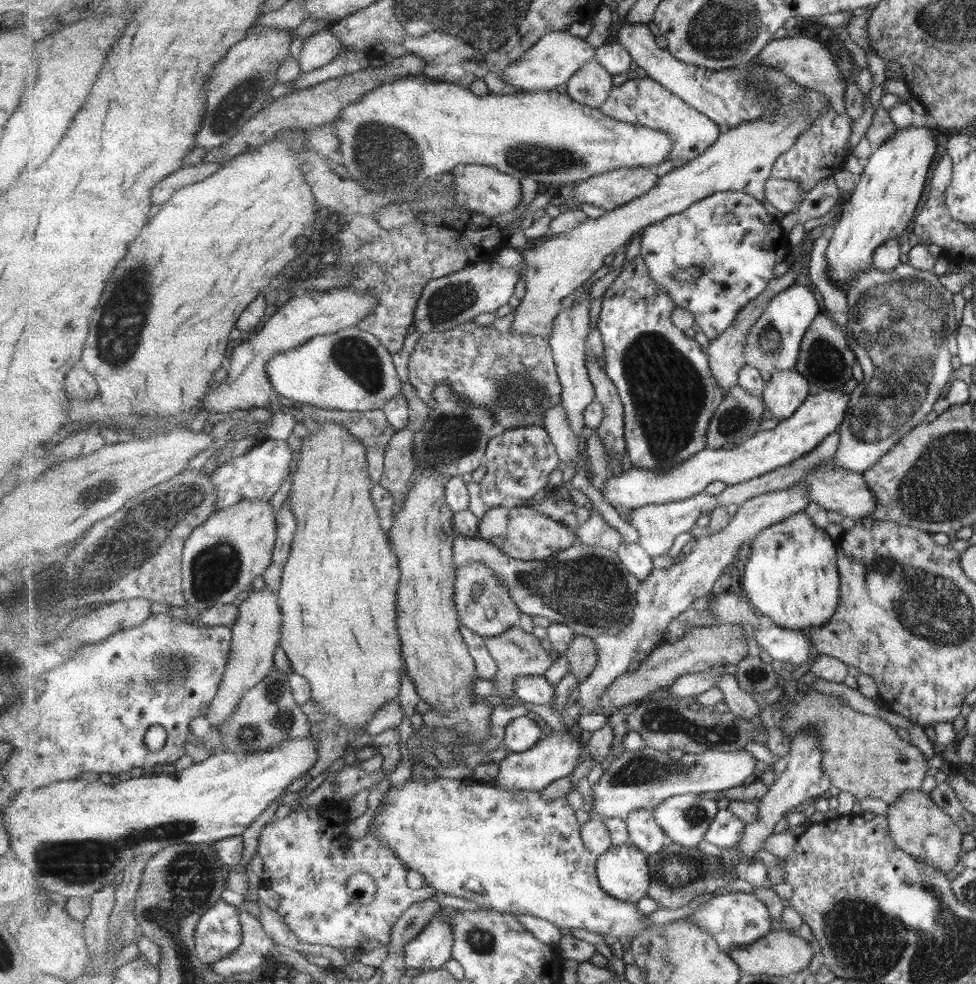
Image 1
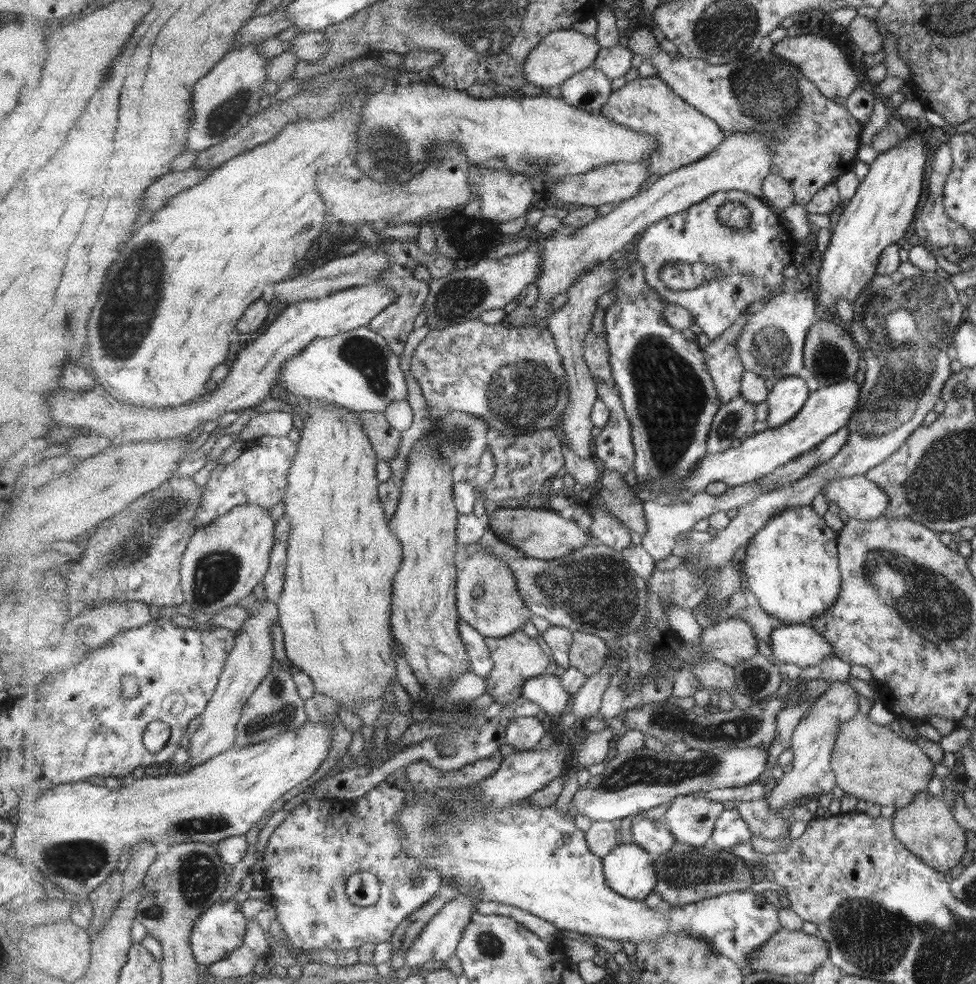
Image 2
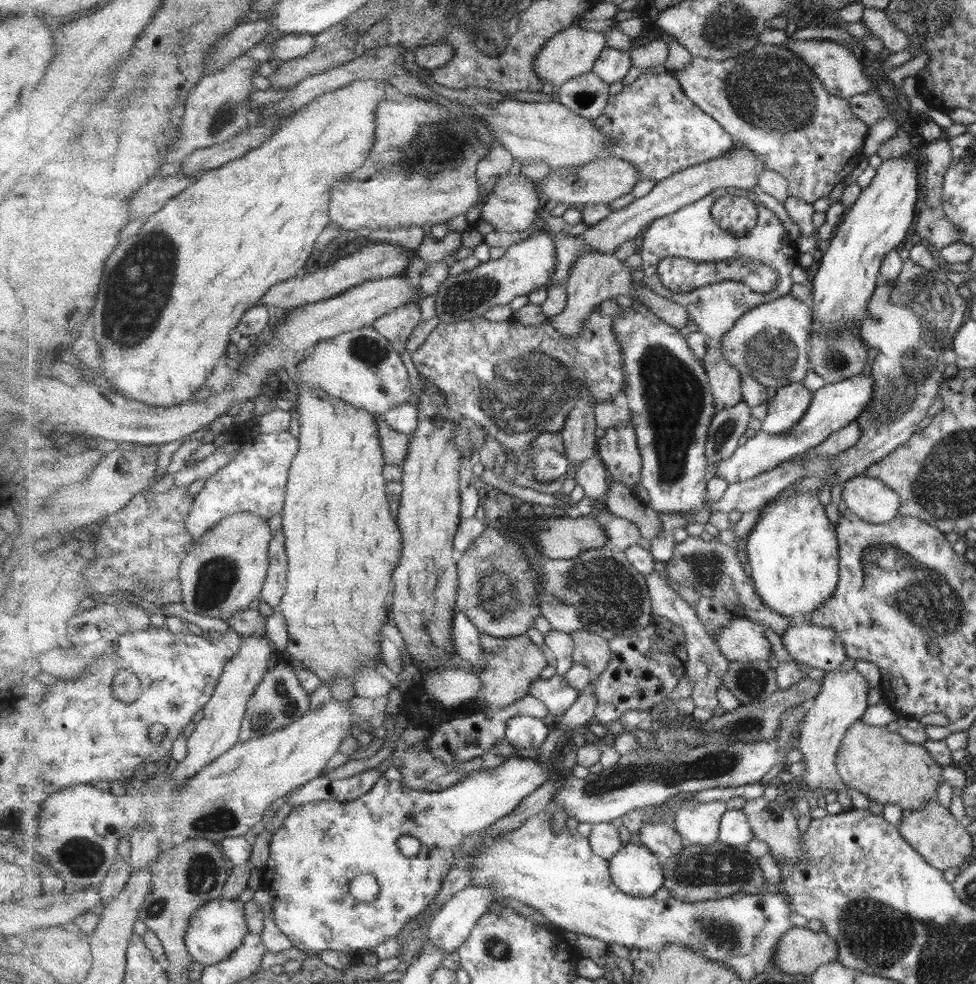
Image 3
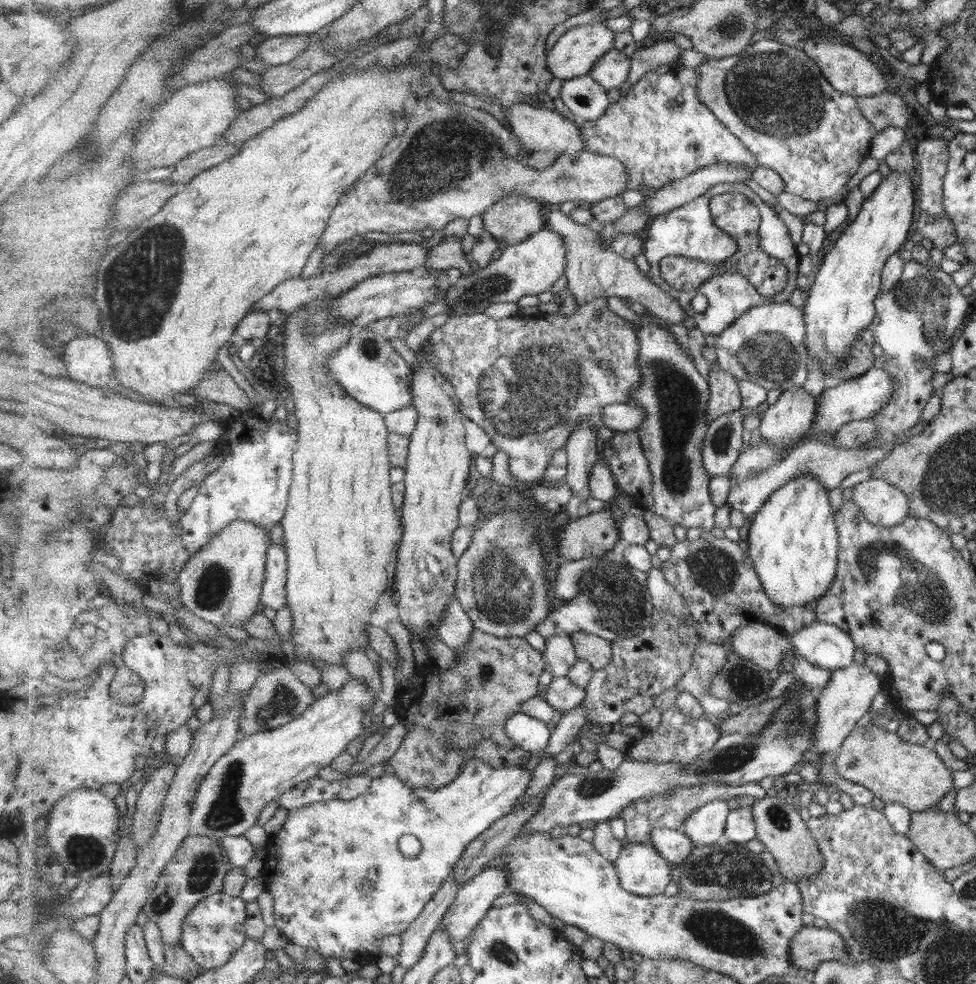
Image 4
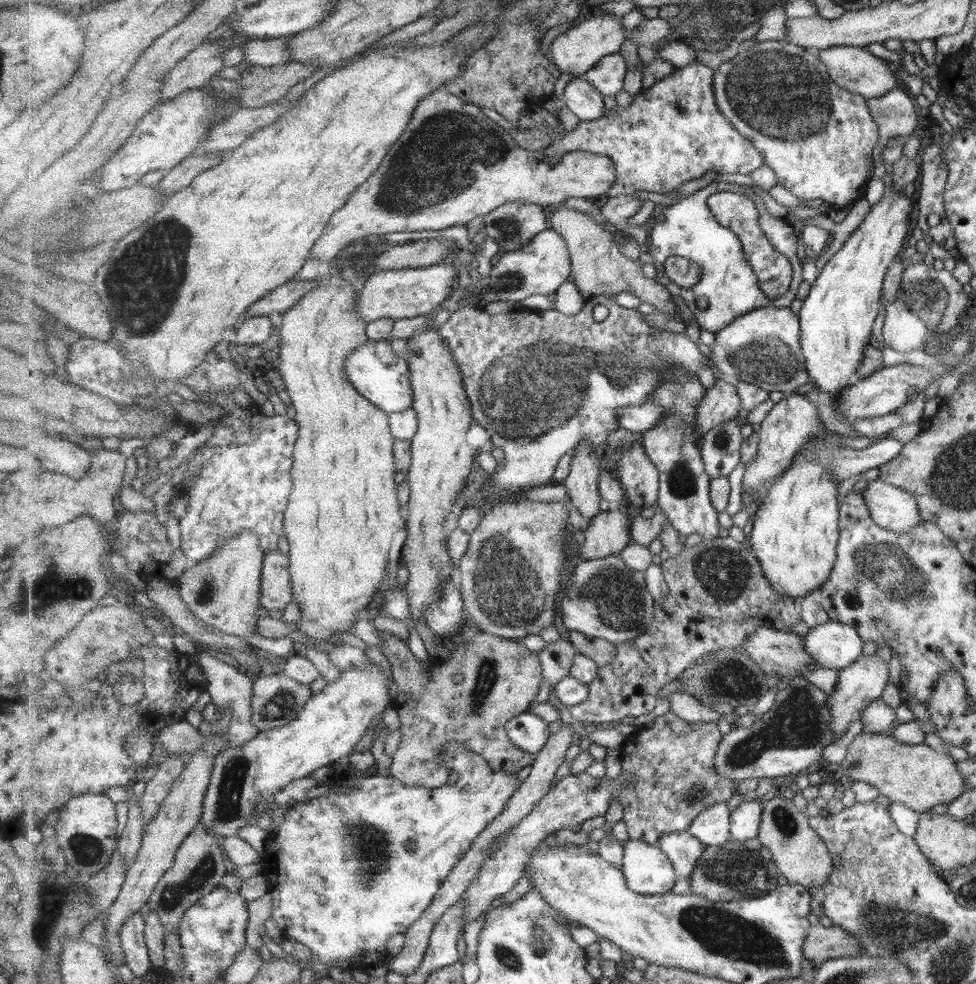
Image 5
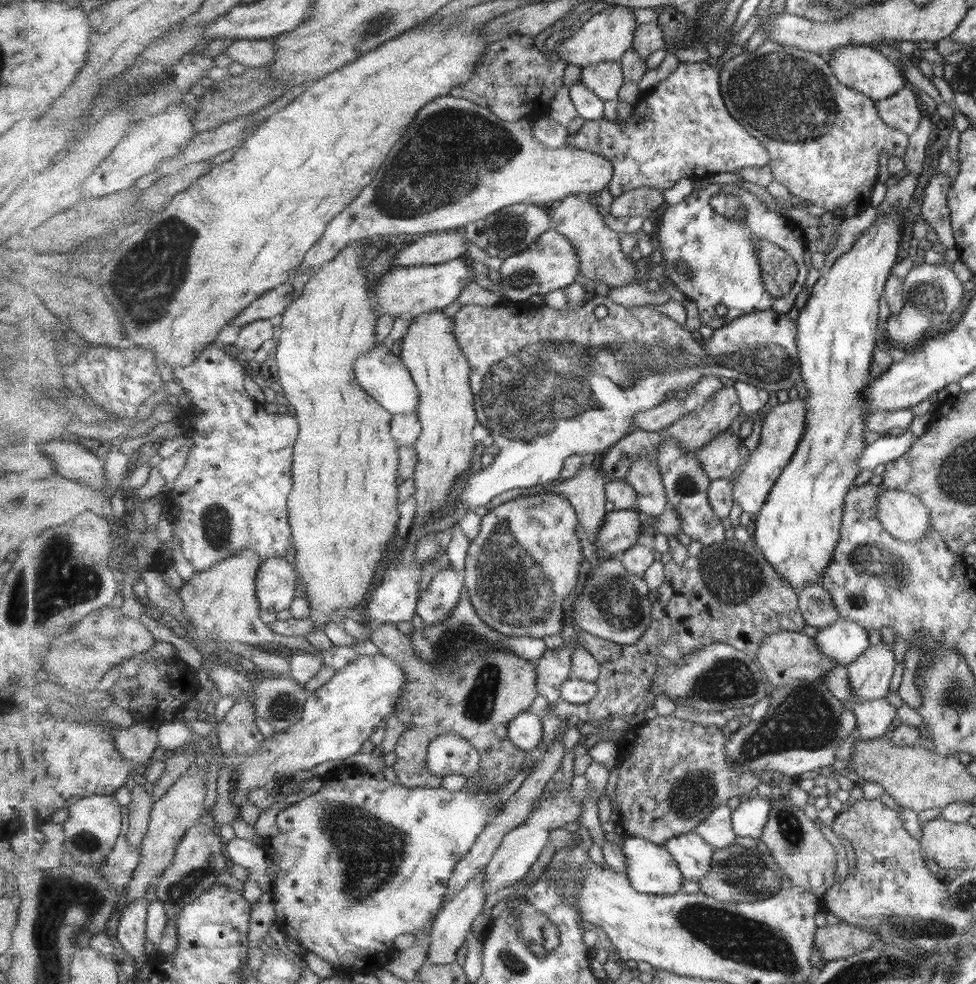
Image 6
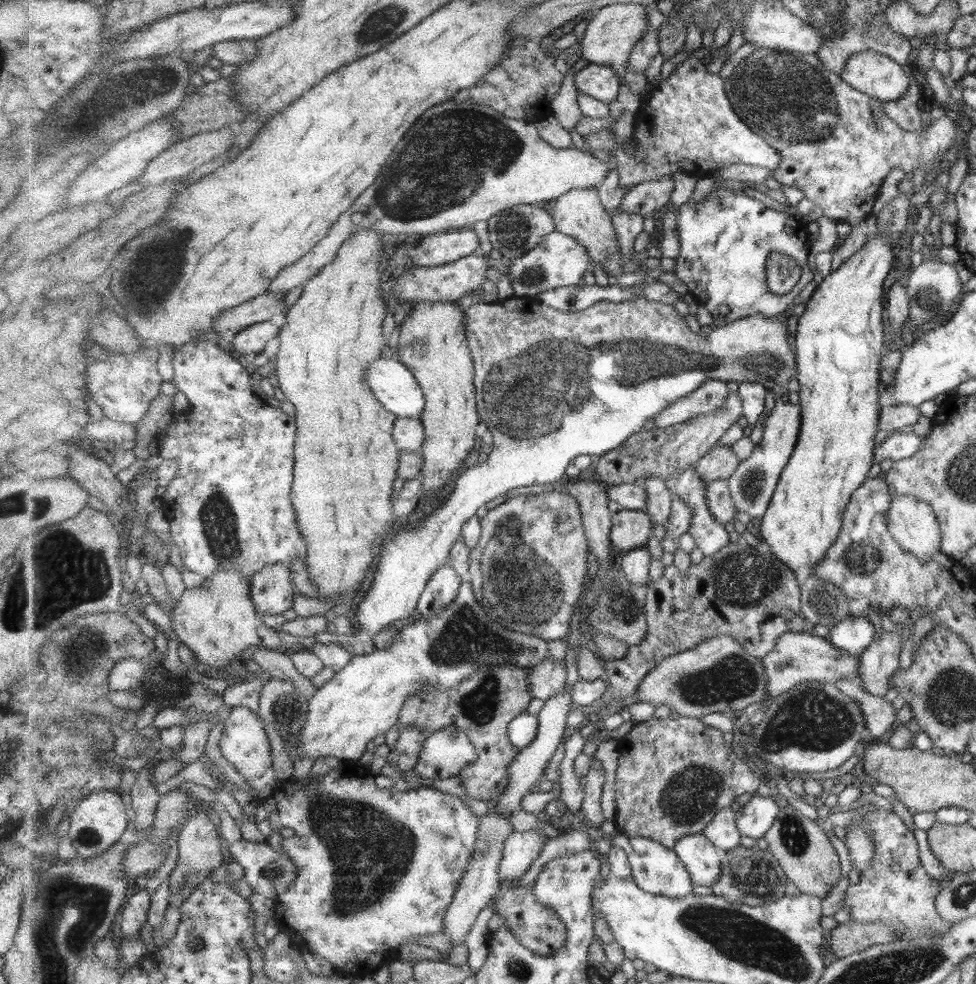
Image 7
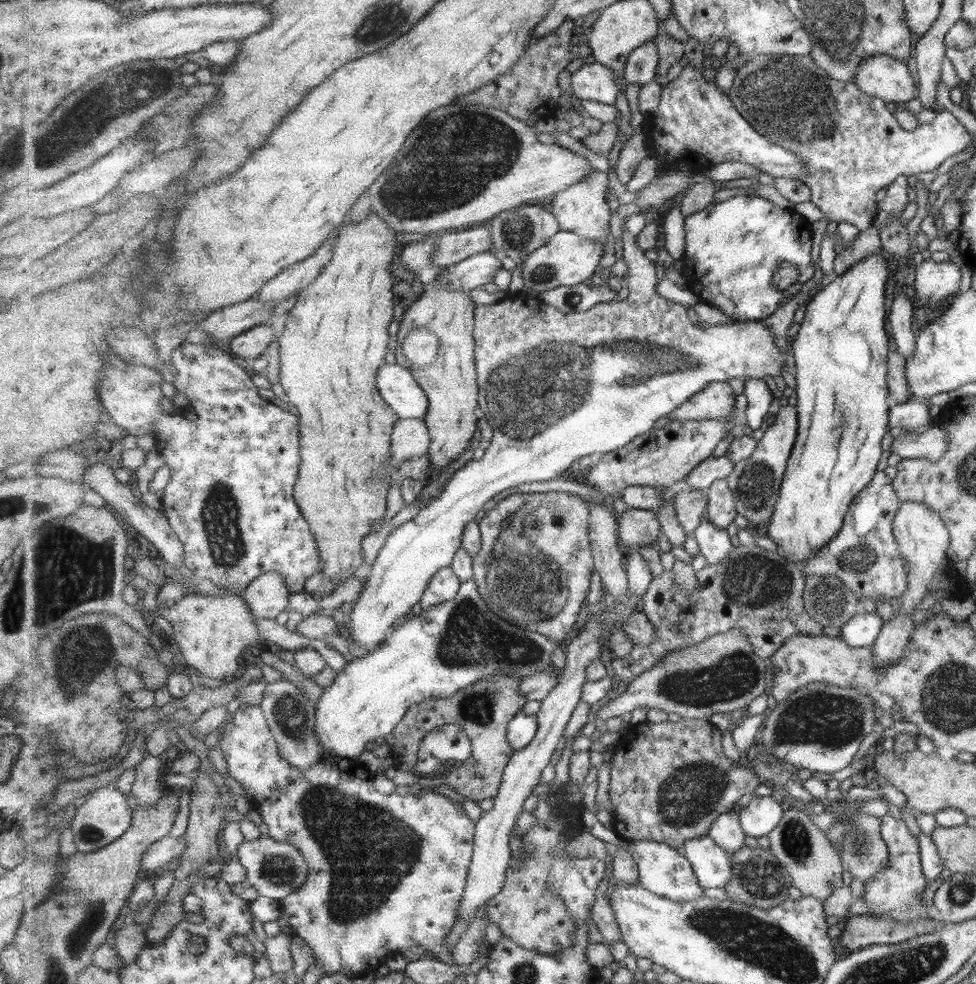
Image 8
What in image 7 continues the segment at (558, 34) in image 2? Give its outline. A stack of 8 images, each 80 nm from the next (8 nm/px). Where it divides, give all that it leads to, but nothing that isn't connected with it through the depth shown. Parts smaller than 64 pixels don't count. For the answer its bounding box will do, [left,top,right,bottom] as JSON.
[575,4,651,86]

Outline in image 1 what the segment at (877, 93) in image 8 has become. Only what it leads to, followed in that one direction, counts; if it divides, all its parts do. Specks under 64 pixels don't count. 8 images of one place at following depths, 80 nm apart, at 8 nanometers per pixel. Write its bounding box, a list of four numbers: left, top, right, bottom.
[759,37,847,114]

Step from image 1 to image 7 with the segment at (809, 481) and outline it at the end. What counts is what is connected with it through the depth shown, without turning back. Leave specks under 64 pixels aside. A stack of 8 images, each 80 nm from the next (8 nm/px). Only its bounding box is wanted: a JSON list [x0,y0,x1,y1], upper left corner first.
[886,495,941,564]

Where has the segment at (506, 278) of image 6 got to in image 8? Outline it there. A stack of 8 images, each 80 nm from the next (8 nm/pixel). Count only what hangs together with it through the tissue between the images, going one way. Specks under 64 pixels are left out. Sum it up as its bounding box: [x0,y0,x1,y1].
[522,231,605,293]

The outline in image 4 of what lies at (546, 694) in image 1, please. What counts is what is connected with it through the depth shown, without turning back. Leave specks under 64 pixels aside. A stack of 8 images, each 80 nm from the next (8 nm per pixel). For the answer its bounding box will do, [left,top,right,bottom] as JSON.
[542,676,586,711]

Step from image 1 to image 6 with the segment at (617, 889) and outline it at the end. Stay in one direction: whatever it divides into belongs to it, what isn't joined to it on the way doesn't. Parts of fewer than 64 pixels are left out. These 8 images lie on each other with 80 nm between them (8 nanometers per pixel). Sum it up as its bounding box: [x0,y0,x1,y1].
[622,836,684,895]

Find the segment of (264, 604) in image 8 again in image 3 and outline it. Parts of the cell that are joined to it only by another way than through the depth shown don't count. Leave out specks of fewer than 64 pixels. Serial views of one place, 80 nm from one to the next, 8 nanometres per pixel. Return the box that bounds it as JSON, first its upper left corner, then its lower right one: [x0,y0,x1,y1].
[261,530,288,611]

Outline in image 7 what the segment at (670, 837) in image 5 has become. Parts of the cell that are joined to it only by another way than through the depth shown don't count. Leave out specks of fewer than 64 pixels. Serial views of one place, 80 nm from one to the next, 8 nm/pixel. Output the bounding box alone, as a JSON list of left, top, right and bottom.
[674,833,722,886]

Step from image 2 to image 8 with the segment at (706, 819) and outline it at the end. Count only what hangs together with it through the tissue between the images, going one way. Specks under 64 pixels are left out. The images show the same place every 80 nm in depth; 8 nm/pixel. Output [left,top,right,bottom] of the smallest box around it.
[708,811,747,853]

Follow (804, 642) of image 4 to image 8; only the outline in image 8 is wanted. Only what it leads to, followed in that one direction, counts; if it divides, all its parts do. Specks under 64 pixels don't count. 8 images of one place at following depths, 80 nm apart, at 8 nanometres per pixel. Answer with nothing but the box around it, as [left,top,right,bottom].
[839,610,882,648]

